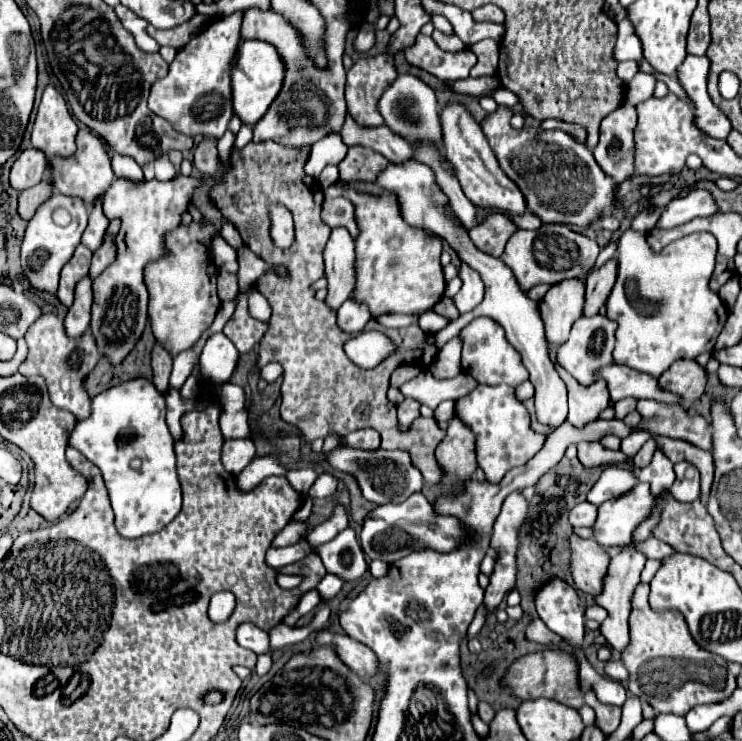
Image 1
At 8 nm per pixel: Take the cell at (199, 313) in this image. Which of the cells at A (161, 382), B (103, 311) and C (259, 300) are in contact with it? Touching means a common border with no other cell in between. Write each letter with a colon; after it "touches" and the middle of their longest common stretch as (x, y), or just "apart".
A: touches (165, 347)
B: touches (152, 260)
C: apart

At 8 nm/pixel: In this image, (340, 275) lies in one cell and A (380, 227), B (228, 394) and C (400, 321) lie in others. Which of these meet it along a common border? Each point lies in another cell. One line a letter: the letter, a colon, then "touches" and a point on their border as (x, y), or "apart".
A: touches (354, 268)
B: apart
C: apart

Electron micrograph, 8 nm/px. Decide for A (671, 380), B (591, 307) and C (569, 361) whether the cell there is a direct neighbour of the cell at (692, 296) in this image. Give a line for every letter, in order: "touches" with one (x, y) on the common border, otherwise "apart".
A: touches (674, 362)
B: touches (615, 279)
C: touches (614, 335)

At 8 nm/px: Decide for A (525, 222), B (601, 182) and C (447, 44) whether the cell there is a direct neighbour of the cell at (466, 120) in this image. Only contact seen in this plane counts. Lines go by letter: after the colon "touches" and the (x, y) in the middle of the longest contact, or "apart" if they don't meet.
A: touches (519, 214)
B: touches (501, 167)
C: apart

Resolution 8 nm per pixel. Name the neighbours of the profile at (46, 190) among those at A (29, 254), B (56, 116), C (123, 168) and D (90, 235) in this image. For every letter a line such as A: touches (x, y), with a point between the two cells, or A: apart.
A: touches (39, 206)
B: apart
C: apart
D: apart

